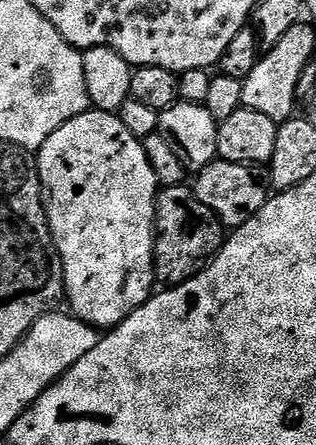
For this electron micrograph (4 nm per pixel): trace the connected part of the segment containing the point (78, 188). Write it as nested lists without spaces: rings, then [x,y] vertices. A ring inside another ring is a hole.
[[[90,109],[84,111],[79,117],[71,117],[67,125],[59,125],[51,137],[36,152],[37,172],[41,178],[41,189],[45,197],[45,216],[49,219],[49,228],[53,234],[53,240],[57,246],[57,252],[63,265],[63,277],[65,278],[65,299],[68,310],[76,318],[98,329],[112,329],[118,327],[122,321],[135,309],[139,309],[155,291],[155,276],[153,273],[153,233],[157,225],[157,197],[159,184],[155,177],[155,169],[151,169],[151,161],[147,161],[147,153],[142,140],[135,137],[135,133],[127,130],[123,125],[120,114],[112,111],[98,111]]]

